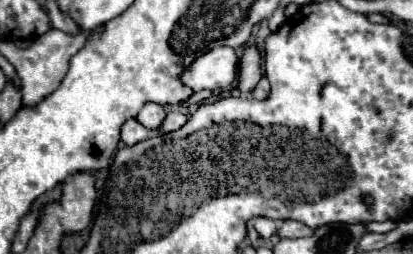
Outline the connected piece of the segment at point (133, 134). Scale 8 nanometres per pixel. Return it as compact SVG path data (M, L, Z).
M129 118L125 124L123 124L123 130L121 130L121 140L127 144L127 146L135 146L137 142L143 142L151 136L151 132L139 124L135 118Z

